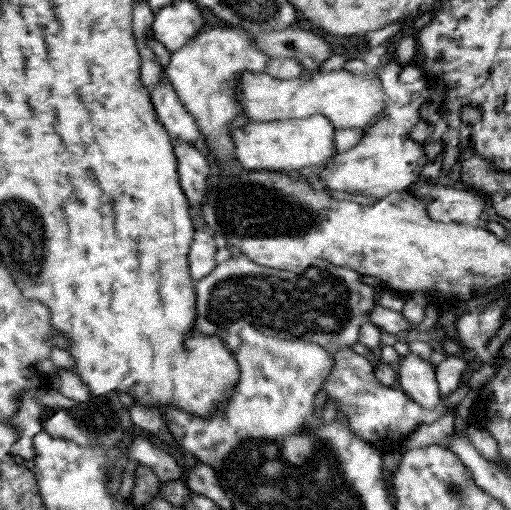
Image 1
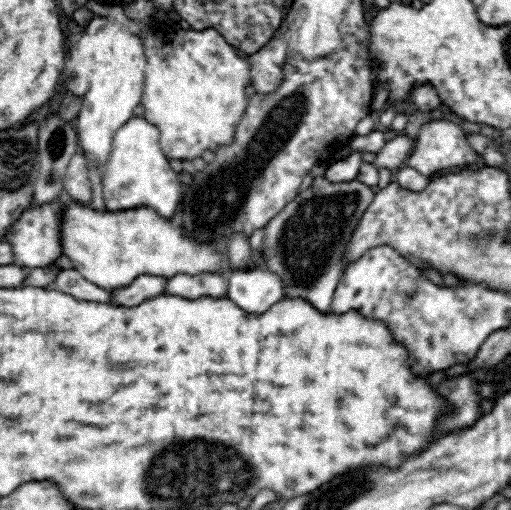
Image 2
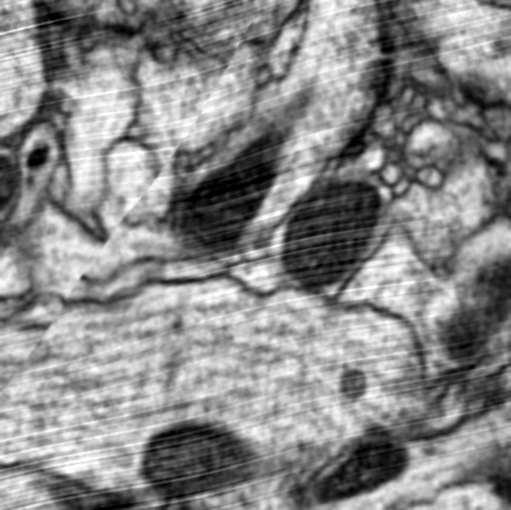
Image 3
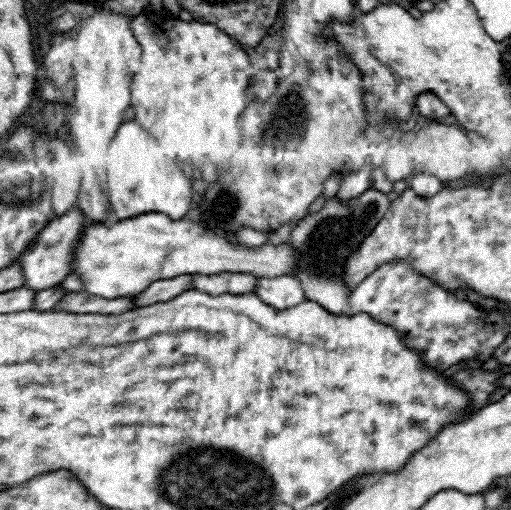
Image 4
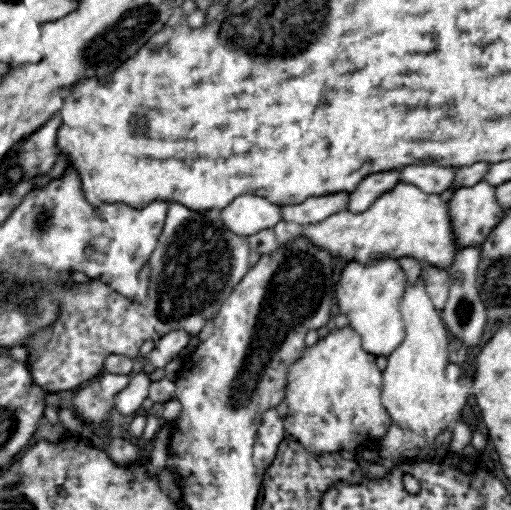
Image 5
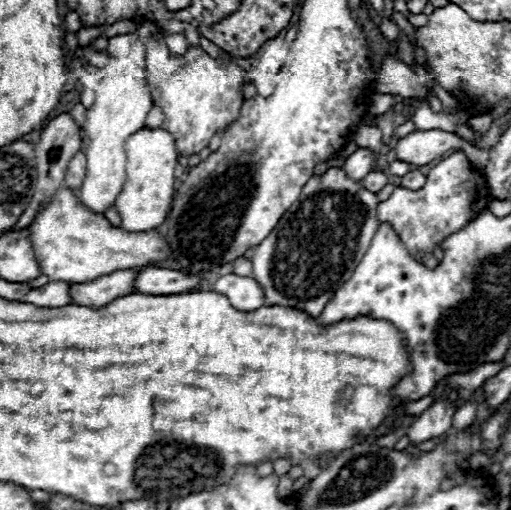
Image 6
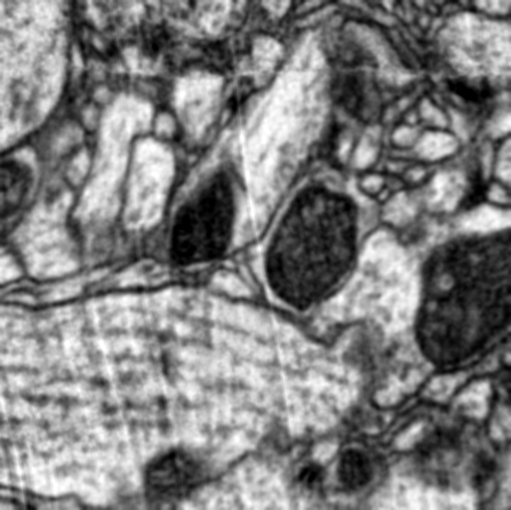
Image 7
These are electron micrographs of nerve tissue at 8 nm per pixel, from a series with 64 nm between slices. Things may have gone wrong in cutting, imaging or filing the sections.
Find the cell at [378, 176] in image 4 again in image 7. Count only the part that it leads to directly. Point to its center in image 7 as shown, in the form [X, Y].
[373, 183]

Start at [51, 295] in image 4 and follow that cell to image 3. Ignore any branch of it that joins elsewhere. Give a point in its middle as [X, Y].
[3, 311]

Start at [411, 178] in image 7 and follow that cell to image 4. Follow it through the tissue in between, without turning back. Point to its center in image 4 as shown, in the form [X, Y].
[425, 185]

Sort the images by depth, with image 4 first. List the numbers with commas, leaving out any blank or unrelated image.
4, 2, 5, 3, 6, 1, 7

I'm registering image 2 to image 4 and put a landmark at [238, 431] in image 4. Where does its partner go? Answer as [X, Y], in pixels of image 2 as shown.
[227, 423]

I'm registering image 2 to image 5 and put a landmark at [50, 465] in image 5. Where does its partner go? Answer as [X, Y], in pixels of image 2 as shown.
[491, 97]

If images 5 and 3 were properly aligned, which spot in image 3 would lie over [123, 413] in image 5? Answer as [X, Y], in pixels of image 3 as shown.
[431, 123]

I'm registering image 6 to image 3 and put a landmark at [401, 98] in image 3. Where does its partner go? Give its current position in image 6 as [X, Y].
[389, 113]

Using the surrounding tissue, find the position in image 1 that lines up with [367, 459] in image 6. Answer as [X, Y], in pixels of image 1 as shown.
[108, 413]

